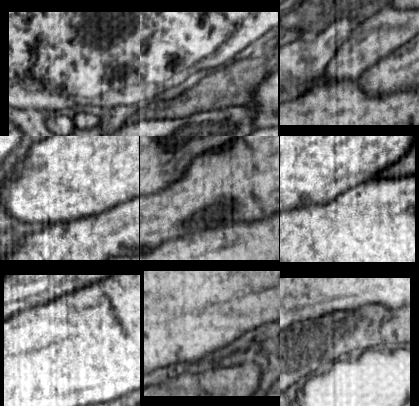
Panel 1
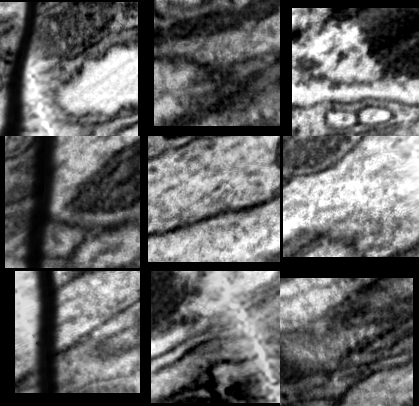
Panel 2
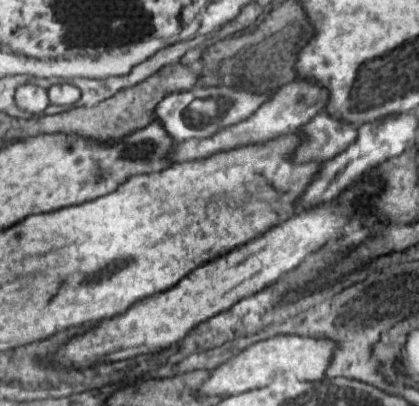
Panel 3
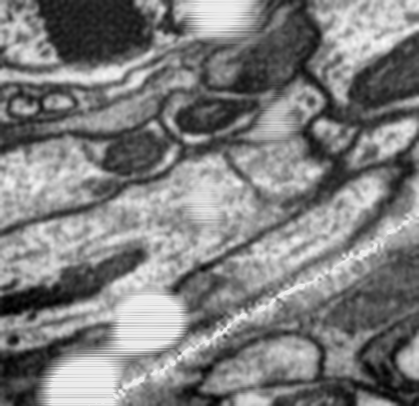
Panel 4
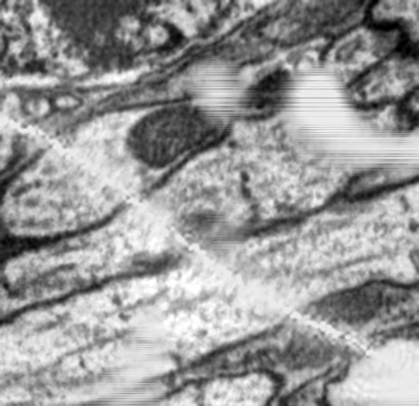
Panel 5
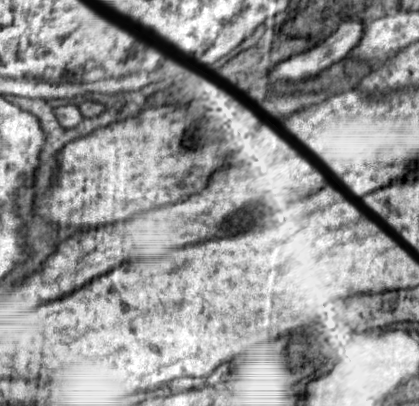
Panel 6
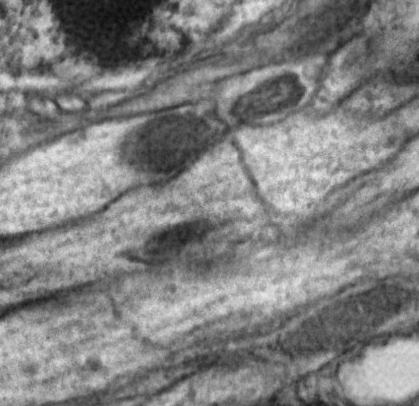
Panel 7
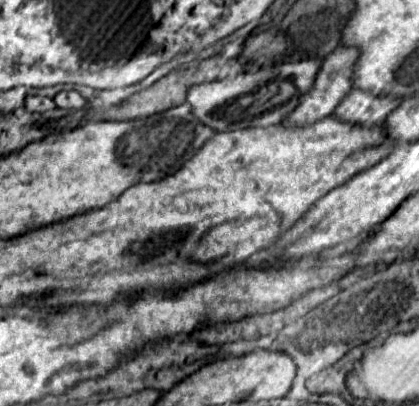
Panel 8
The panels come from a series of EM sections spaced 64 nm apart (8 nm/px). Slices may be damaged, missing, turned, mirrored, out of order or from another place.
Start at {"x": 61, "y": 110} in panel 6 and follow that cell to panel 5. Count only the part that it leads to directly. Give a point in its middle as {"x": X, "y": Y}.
{"x": 39, "y": 107}

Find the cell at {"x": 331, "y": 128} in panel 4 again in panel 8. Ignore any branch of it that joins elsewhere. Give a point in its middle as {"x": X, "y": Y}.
{"x": 363, "y": 109}

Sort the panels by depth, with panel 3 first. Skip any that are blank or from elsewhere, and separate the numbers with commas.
3, 4, 2, 8, 7, 5, 1, 6

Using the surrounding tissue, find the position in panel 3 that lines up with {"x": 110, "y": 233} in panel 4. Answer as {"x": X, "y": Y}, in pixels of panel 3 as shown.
{"x": 118, "y": 228}

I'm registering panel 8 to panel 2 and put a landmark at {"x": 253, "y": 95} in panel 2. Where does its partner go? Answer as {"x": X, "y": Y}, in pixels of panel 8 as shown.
{"x": 84, "y": 366}

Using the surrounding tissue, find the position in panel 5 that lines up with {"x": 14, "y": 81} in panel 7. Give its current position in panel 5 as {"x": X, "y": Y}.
{"x": 6, "y": 77}

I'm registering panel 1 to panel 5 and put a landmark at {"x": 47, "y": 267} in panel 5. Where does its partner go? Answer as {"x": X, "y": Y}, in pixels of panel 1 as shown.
{"x": 38, "y": 251}

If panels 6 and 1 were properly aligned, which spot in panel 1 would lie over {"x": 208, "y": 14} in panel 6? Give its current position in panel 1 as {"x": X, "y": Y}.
{"x": 224, "y": 16}

